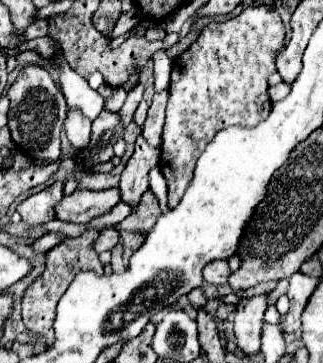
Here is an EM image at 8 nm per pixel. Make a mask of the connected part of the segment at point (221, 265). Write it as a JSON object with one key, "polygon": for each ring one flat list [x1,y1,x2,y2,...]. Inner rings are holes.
{"polygon":[[212,260,206,264,206,268,202,270,202,276,208,284,226,284,228,282,228,276,230,276,230,270,228,270,228,262,226,260]]}

